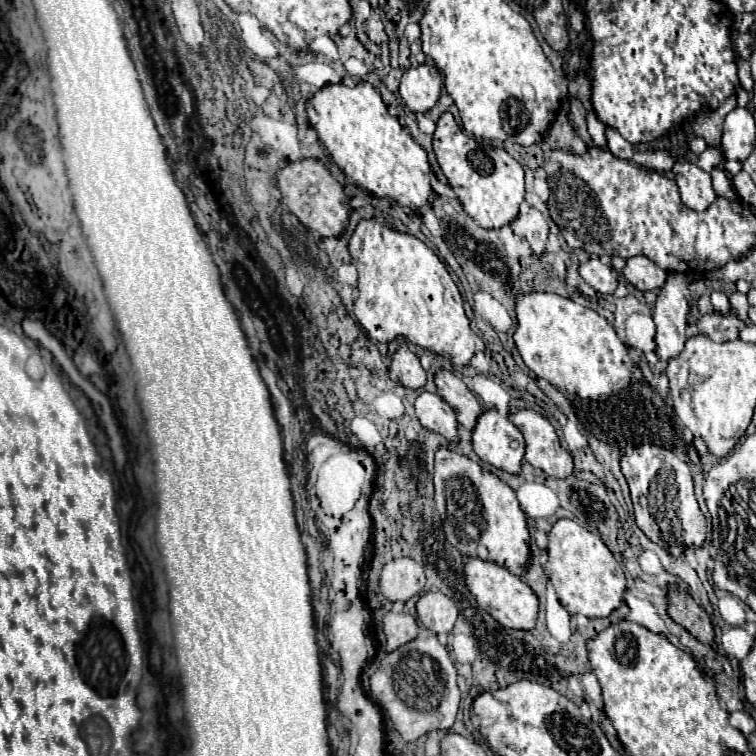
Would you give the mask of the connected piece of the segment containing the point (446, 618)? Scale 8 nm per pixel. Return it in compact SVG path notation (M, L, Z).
M429 590L417 602L419 620L435 634L449 634L457 622L459 608L439 590Z

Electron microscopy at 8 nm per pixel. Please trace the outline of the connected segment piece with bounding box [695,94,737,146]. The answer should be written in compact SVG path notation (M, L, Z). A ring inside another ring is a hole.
M731 94L725 102L721 102L717 108L709 108L701 112L695 122L695 134L703 136L709 146L719 146L719 138L723 134L723 118L737 106L735 94Z

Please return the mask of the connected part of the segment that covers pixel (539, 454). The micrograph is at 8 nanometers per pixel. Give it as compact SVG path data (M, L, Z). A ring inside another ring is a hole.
M519 410L509 420L521 430L527 450L525 460L533 468L543 470L553 478L569 478L573 474L573 456L561 446L555 428L535 410Z

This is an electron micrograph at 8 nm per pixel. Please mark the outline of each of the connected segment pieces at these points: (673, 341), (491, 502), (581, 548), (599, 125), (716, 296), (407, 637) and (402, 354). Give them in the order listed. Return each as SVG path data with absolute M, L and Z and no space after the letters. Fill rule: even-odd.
M669 274L665 286L659 290L653 320L657 326L655 336L655 352L661 360L669 360L677 356L685 346L685 330L689 316L689 290L691 278L687 274Z
M439 448L435 454L435 510L443 522L445 536L463 556L495 562L515 576L527 572L529 528L527 516L519 506L515 492L495 474L485 472L477 462L457 452Z
M557 520L553 530L549 532L549 558L547 558L547 570L549 580L559 596L559 602L571 612L581 614L587 618L607 618L617 610L621 604L625 604L623 594L627 590L627 580L621 570L621 564L615 560L615 556L609 552L609 548L603 544L603 540L585 530L583 526L575 524L573 520Z
M589 112L589 114L587 114L587 128L589 128L589 134L591 134L595 146L605 148L605 146L607 146L607 138L605 138L607 126L597 118L595 112Z
M713 290L710 294L710 299L719 314L727 314L727 310L729 310L729 298L727 298L723 292Z
M389 612L383 620L383 630L387 634L387 646L389 650L397 650L399 646L411 642L417 638L417 622L411 614L395 614Z
M405 344L393 354L393 364L389 368L389 374L395 382L411 390L421 390L427 382L427 372L423 370L419 358Z

